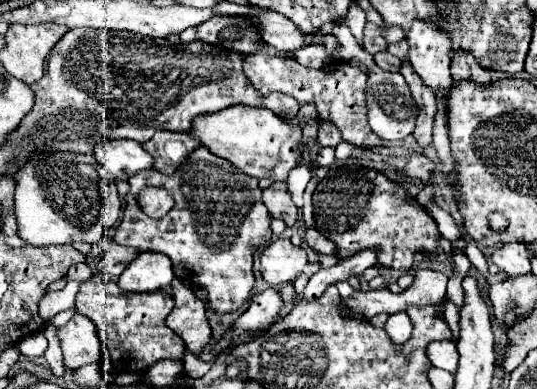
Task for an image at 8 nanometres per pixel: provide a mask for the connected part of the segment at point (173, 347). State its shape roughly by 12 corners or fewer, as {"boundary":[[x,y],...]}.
{"boundary":[[92,276],[76,310],[94,320],[106,368],[182,358],[172,296],[122,294]]}

